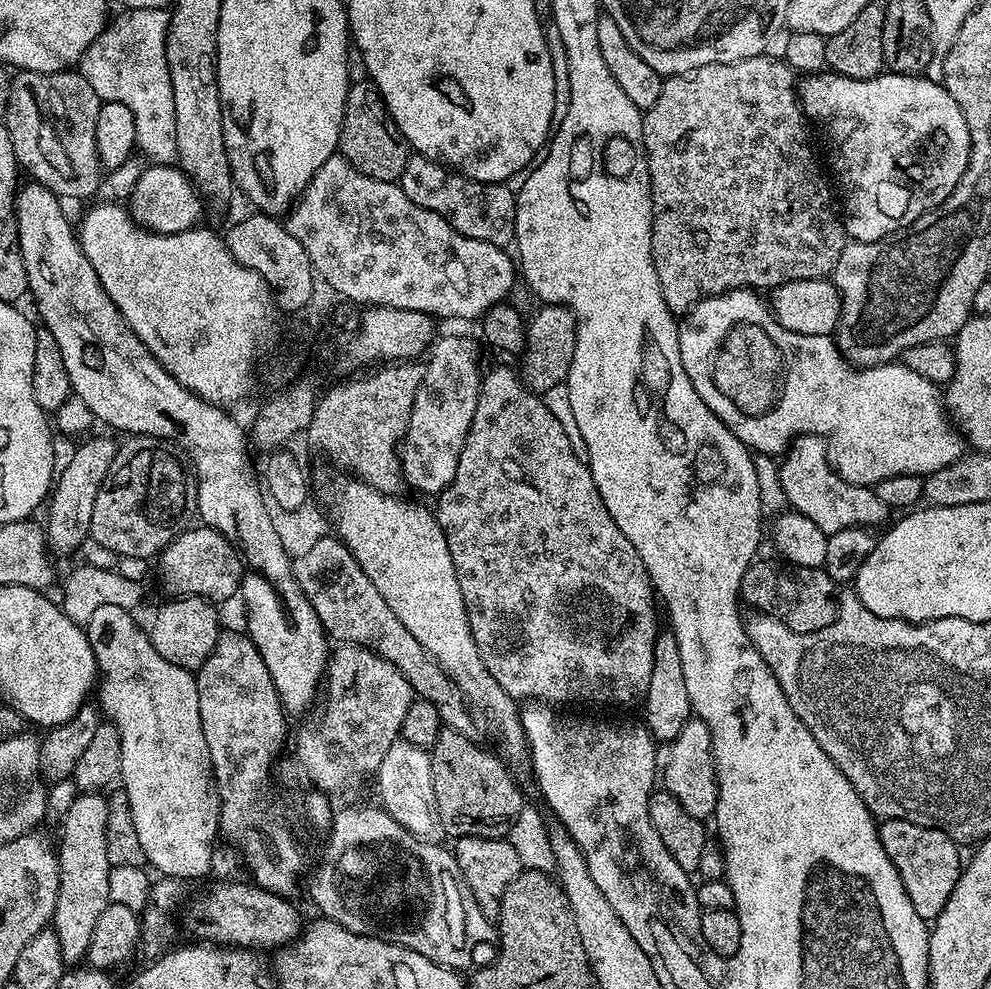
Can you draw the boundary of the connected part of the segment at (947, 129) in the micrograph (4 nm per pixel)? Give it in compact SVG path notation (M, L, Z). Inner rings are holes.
M821 70L818 72L813 72L811 74L805 75L803 79L799 81L798 84L798 95L801 101L801 107L804 110L805 117L813 125L820 124L820 128L824 131L824 136L828 139L828 160L832 163L831 175L834 177L836 175L836 180L840 183L840 188L844 191L844 212L842 208L842 219L844 221L844 231L853 241L861 240L862 242L874 242L875 240L887 240L889 238L895 237L897 234L903 233L905 230L912 227L912 223L922 215L923 212L928 212L931 208L936 208L945 200L948 195L954 190L954 186L958 186L958 182L962 178L962 174L966 174L966 166L970 162L970 130L966 130L966 118L962 118L962 110L958 110L958 102L954 102L954 98L950 98L950 94L944 89L943 83L937 82L936 84L932 80L927 80L928 76L921 75L908 75L906 73L898 73L894 71L885 70L880 73L880 75L874 78L866 78L865 80L855 80L854 78L846 78L845 76L839 76L837 72L831 70Z

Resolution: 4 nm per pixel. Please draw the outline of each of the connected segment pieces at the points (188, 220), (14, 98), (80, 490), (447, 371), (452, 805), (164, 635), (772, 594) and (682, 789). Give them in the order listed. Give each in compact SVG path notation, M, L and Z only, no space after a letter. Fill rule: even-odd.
M175 163L157 164L145 167L128 197L126 206L141 227L162 234L189 232L201 223L200 208L202 202L192 180ZM152 167L152 168L150 168Z
M79 70L67 72L17 71L8 86L8 108L2 113L3 123L14 146L16 162L35 183L46 186L61 199L90 198L96 196L102 177L102 165L98 158L95 128L98 127L98 110L101 106L94 86Z
M96 436L89 444L75 449L66 467L59 469L54 480L54 487L47 501L48 524L46 523L46 539L53 553L61 552L68 556L84 545L90 536L90 518L94 514L94 498L98 498L98 490L102 482L108 479L108 471L118 451L117 441L108 436Z
M444 336L439 340L440 337L431 345L422 386L418 386L418 394L414 398L414 410L410 414L408 429L398 449L400 469L404 471L407 487L409 489L417 488L420 492L433 492L433 494L439 494L446 486L450 486L450 482L458 470L458 462L472 425L474 410L478 406L482 379L482 367L480 368L480 360L476 357L474 341L467 340L464 336Z
M441 727L438 738L430 746L438 814L442 814L442 826L449 837L481 836L503 840L518 814L525 811L524 796L504 769L505 761L479 748L472 738L452 728Z
M182 596L167 602L169 604L164 604L157 610L152 628L147 629L154 650L158 650L166 662L174 662L174 666L198 670L212 656L218 638L222 635L220 616L216 613L217 605L202 596Z
M757 558L752 561L740 583L739 595L743 603L747 607L749 604L757 613L790 626L790 630L795 632L813 632L822 630L822 626L830 626L838 607L836 581L830 579L823 568L807 568L775 559Z
M693 718L686 722L682 734L674 738L667 745L669 756L664 764L663 791L674 794L678 802L682 802L682 810L686 814L694 814L701 822L715 817L718 806L718 782L716 781L716 763L712 753L712 735L699 718Z

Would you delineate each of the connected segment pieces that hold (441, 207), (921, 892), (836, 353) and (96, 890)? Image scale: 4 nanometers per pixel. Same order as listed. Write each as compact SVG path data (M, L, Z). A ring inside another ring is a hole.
M419 154L409 155L406 170L402 170L398 183L400 189L406 194L406 198L410 198L410 202L414 202L414 206L434 210L434 214L446 218L446 222L450 222L450 226L466 238L478 238L478 242L490 242L503 249L507 249L516 239L516 193L509 190L505 183L487 184L471 180L461 176L459 172L439 164L437 160L431 160Z
M884 820L879 829L882 846L890 862L894 862L902 878L902 886L906 886L910 902L914 902L914 910L918 910L926 922L935 922L942 914L962 871L957 841L951 840L942 830L905 820Z
M732 288L728 292L719 292L717 296L705 296L693 308L688 309L679 325L682 366L694 386L694 390L702 398L702 402L706 402L706 406L710 406L713 414L753 453L776 458L788 451L789 445L797 436L820 436L821 439L827 441L828 459L837 474L846 482L867 486L875 486L878 482L895 476L923 478L932 472L950 466L955 460L959 460L961 456L965 455L966 441L950 423L950 417L944 406L944 397L937 385L922 378L922 374L914 374L914 370L910 370L902 362L875 364L873 368L862 368L849 364L832 336L798 334L794 330L786 330L786 326L782 326L776 320L769 301L765 297L763 300L760 296L763 295L759 291L750 288Z
M85 792L77 795L76 801L62 817L64 829L58 840L60 857L60 881L58 902L52 915L51 927L56 933L65 965L76 966L88 955L94 925L102 910L109 904L109 881L113 870L106 854L106 818L108 801L103 795Z

